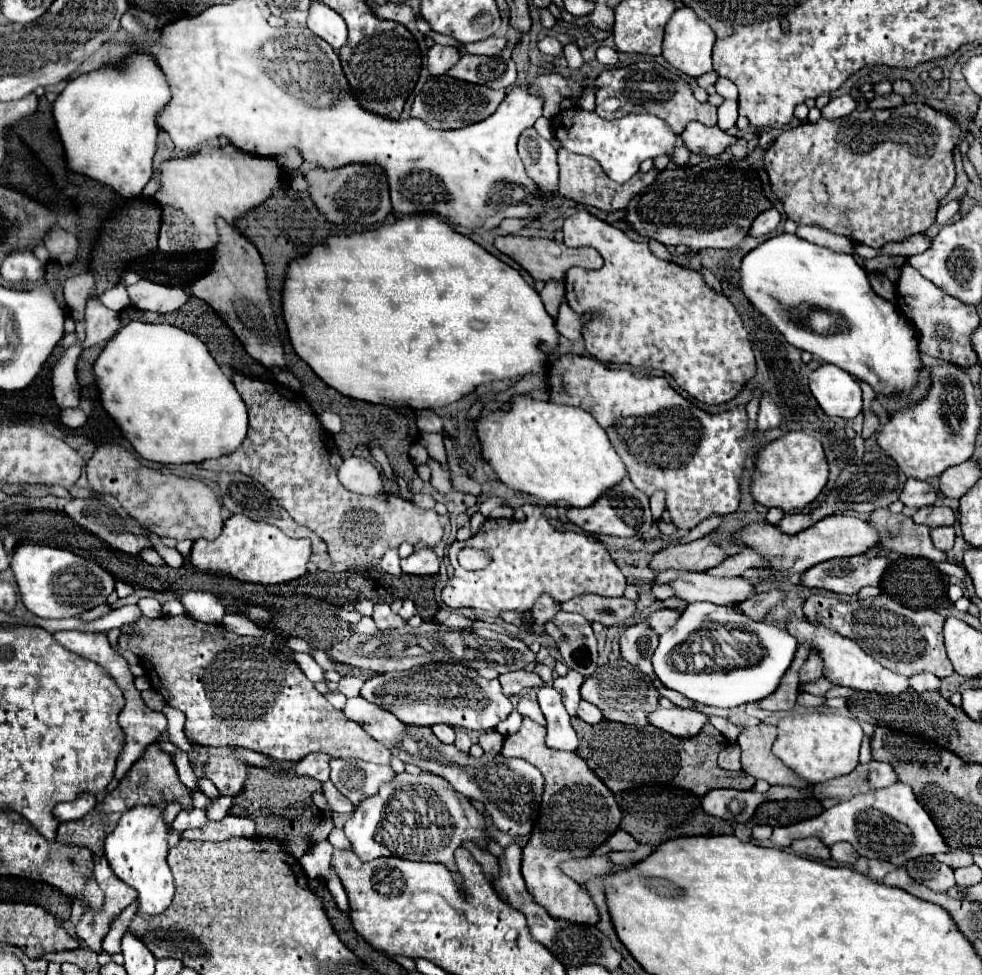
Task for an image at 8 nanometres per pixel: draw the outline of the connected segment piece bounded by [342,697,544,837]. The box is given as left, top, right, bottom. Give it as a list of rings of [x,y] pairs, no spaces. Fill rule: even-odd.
[[[362,697],[348,699],[342,711],[348,719],[360,723],[368,735],[372,735],[376,741],[380,741],[386,749],[392,751],[392,755],[396,755],[404,763],[412,763],[424,771],[440,775],[446,781],[450,781],[450,785],[464,797],[484,803],[486,813],[490,815],[492,823],[502,833],[508,833],[512,837],[528,837],[530,835],[532,825],[538,817],[542,787],[544,787],[544,777],[534,765],[530,765],[522,759],[506,759],[500,753],[498,755],[484,753],[480,759],[470,757],[470,755],[458,751],[454,745],[440,743],[434,737],[434,733],[430,731],[430,727],[406,725],[406,723],[398,721],[394,715],[390,715],[386,709],[372,705],[370,701],[366,701]]]

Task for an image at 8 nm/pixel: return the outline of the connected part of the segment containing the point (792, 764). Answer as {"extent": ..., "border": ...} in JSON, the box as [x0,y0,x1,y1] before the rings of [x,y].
{"extent":[772,713,864,783],"border":[[[802,713],[778,721],[778,737],[772,753],[808,783],[824,783],[838,775],[850,773],[858,765],[858,753],[864,731],[856,719],[834,713]]]}

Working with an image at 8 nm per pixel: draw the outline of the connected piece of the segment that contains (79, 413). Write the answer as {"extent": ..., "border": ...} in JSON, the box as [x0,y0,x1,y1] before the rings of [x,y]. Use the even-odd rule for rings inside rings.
{"extent":[60,407,86,427],"border":[[[74,407],[74,409],[64,409],[62,411],[62,415],[60,415],[60,419],[62,419],[62,423],[66,425],[66,427],[82,427],[84,423],[86,423],[86,413],[84,413],[84,409],[82,407]]]}

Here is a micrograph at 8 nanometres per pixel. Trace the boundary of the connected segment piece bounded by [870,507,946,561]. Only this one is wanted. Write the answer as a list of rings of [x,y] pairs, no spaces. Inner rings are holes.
[[[882,507],[870,515],[870,523],[882,533],[882,549],[900,551],[904,555],[924,557],[930,561],[946,559],[946,553],[932,545],[928,535],[930,529],[914,523],[912,517],[906,517],[904,513],[892,513],[888,507]]]

